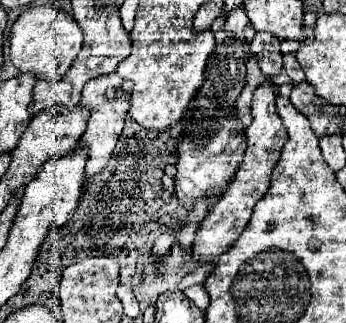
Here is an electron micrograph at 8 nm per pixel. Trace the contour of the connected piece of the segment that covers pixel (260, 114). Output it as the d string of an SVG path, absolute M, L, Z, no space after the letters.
M271 82L259 86L259 90L255 90L253 94L253 124L245 130L247 136L247 150L245 150L245 158L241 168L235 172L235 178L231 180L227 192L221 196L221 200L217 202L217 206L211 210L209 218L199 226L199 232L195 236L195 256L217 256L223 254L243 232L243 228L247 226L251 214L253 214L253 206L265 196L267 188L269 188L269 180L271 180L271 172L281 156L281 150L287 142L287 130L283 128L283 122L279 120L277 108L275 108L275 86Z

